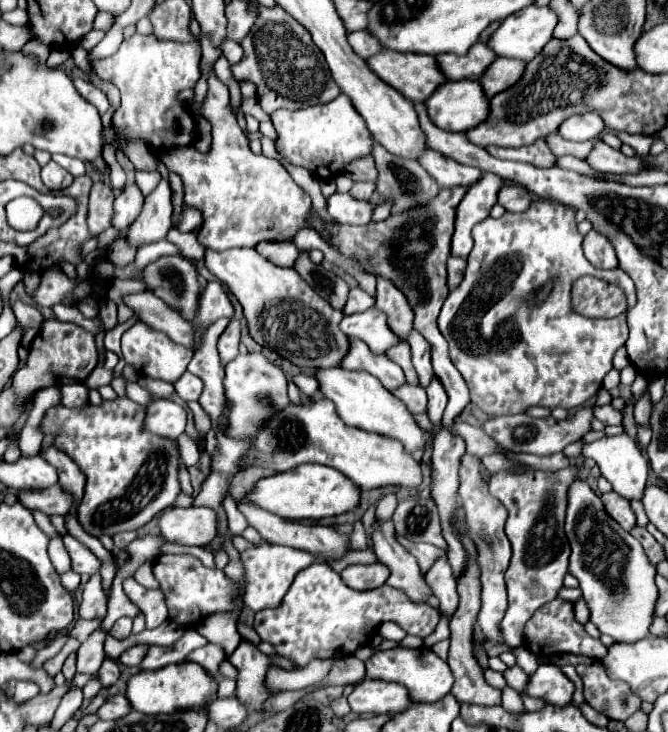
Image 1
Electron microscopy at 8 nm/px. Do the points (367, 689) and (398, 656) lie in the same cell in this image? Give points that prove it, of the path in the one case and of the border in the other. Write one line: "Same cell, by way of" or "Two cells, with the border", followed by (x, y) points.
Two cells, with the border (366, 676), (371, 679), (390, 681), (393, 683), (398, 683), (399, 685), (403, 685), (404, 688), (408, 689), (409, 697), (412, 703)

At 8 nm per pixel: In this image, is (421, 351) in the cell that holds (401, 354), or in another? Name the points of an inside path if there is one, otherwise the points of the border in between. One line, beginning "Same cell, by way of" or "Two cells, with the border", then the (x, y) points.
Two cells, with the border (406, 342), (406, 344), (409, 344), (411, 348), (412, 364), (414, 365), (416, 376), (419, 380), (419, 384)

